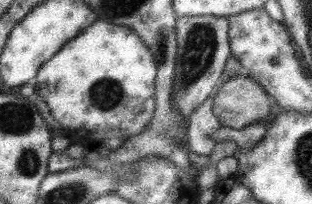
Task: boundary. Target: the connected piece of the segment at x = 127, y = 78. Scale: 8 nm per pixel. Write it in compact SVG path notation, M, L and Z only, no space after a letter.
M97 21L45 61L33 83L64 130L98 138L129 138L139 135L153 119L156 71L153 55L132 29Z

